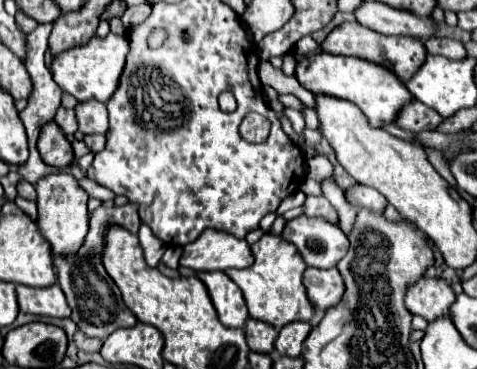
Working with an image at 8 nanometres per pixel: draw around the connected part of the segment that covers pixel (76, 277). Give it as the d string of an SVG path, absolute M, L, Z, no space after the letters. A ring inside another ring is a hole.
M137 204L113 206L111 210L109 208L93 210L91 220L89 220L89 234L87 234L83 246L71 256L55 256L57 278L61 284L61 290L67 296L67 304L71 308L71 320L77 324L77 328L85 336L105 340L111 332L115 332L119 328L131 328L137 324L133 312L121 300L119 288L115 286L115 282L103 268L103 240L105 240L107 228L121 226L121 228L127 228L129 232L137 234L139 224L141 224L137 212L139 212Z

